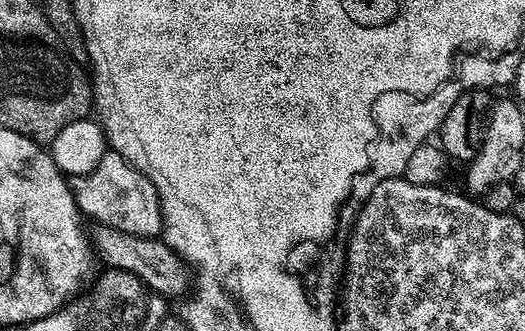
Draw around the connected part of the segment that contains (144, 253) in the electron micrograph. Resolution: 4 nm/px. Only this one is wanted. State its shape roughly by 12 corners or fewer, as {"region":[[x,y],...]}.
{"region":[[95,222],[89,246],[104,267],[148,291],[186,295],[193,275],[162,237]]}

